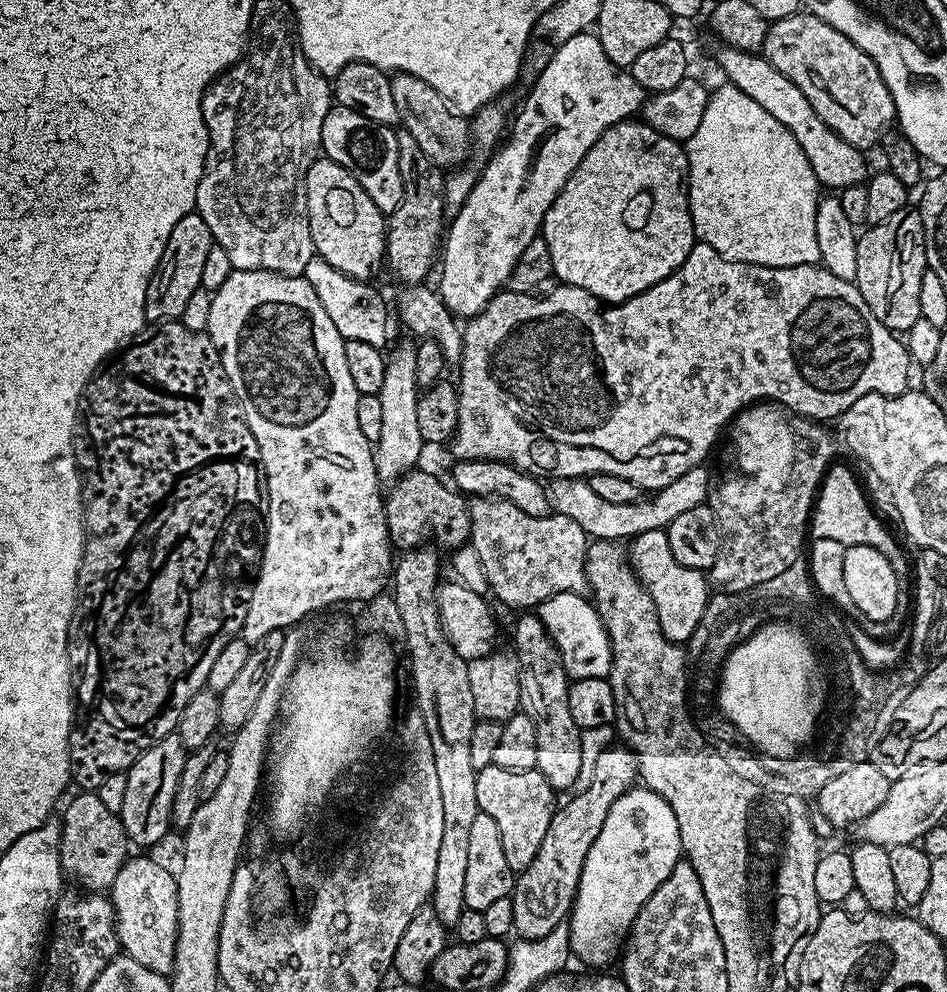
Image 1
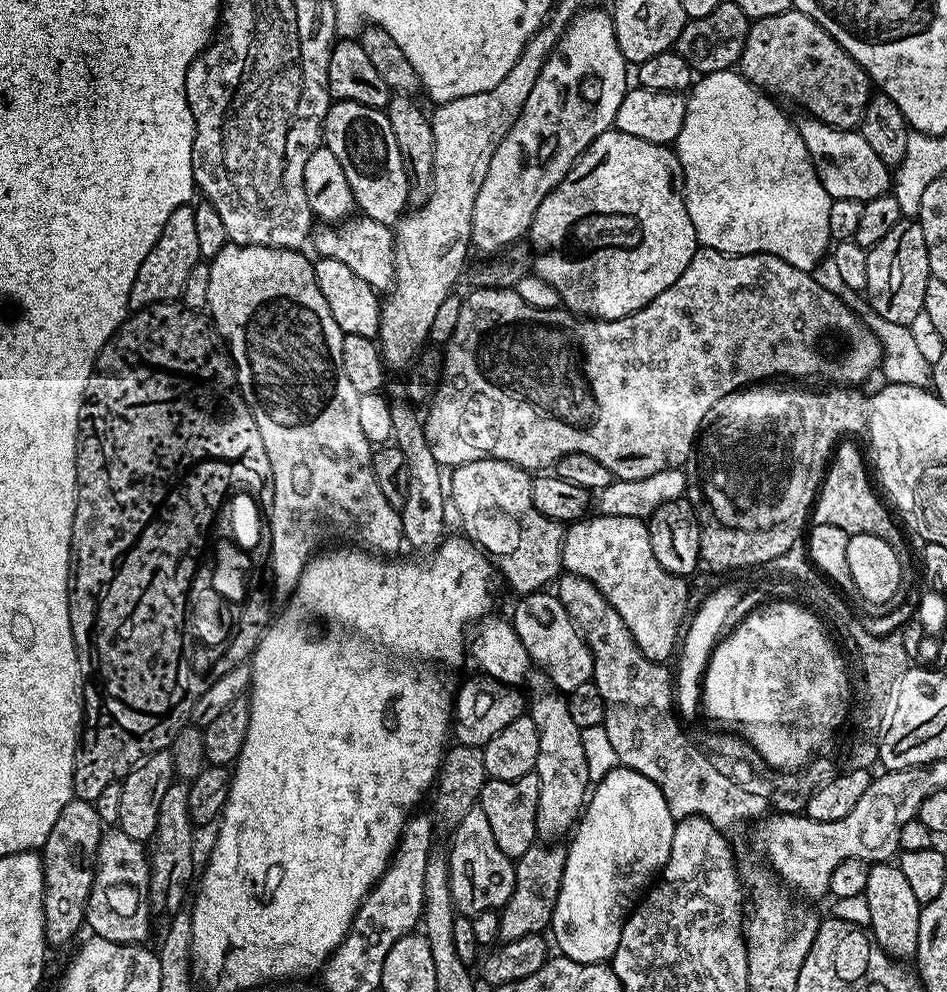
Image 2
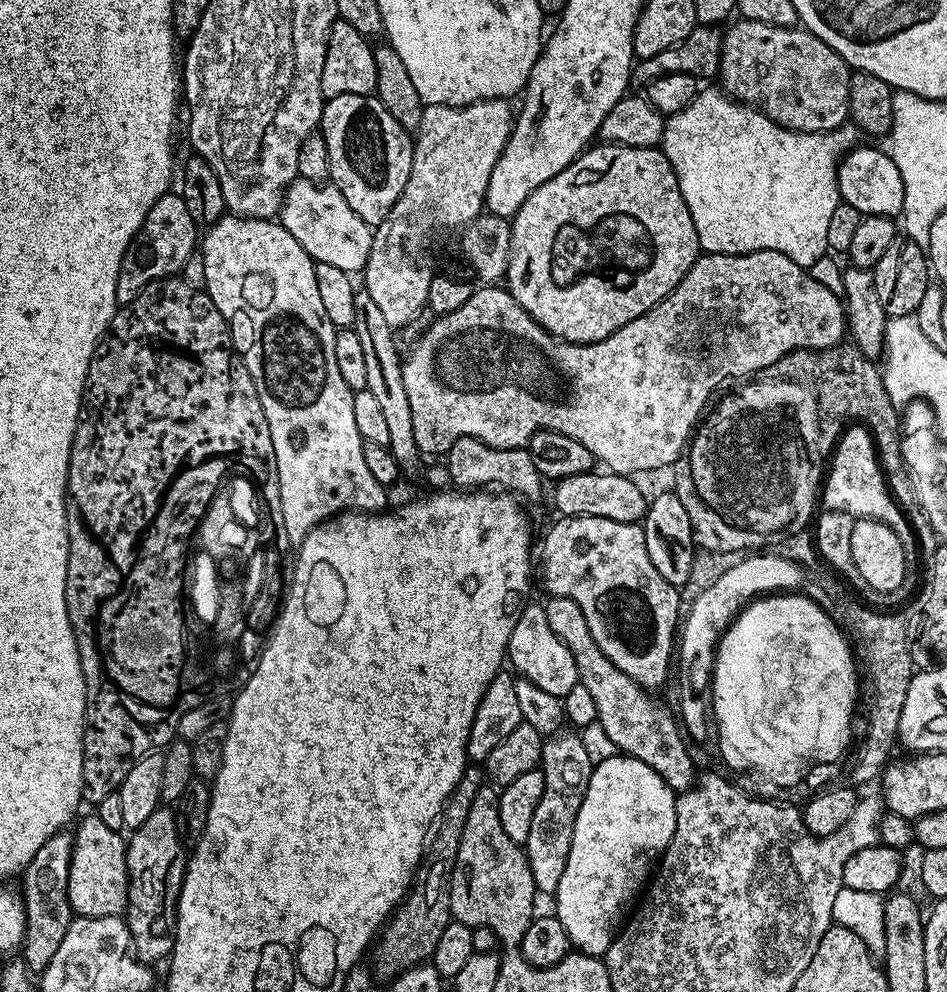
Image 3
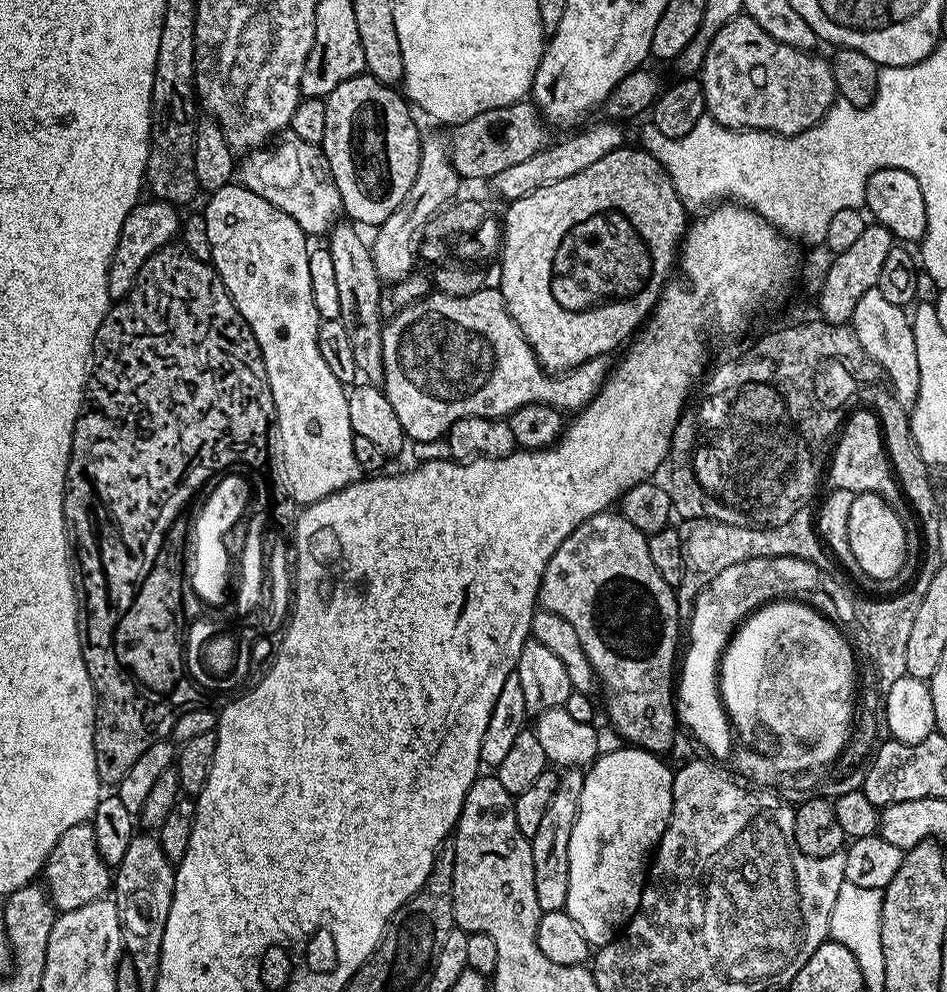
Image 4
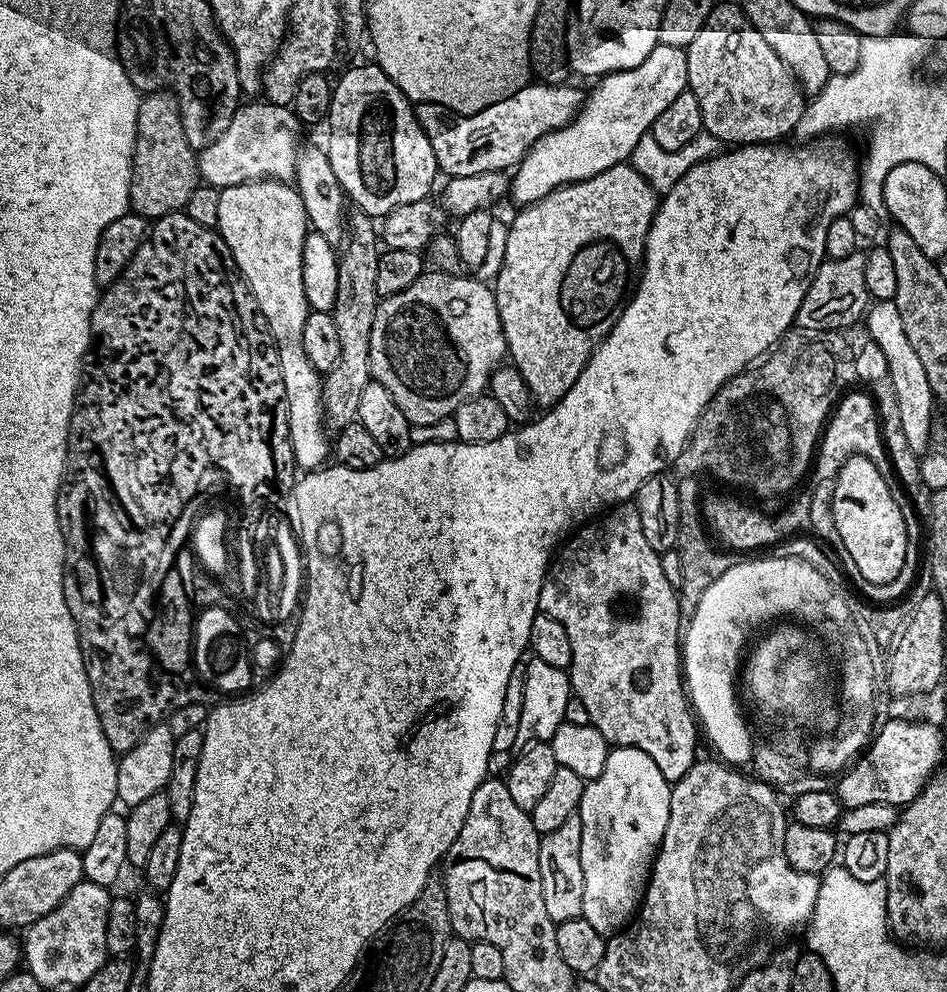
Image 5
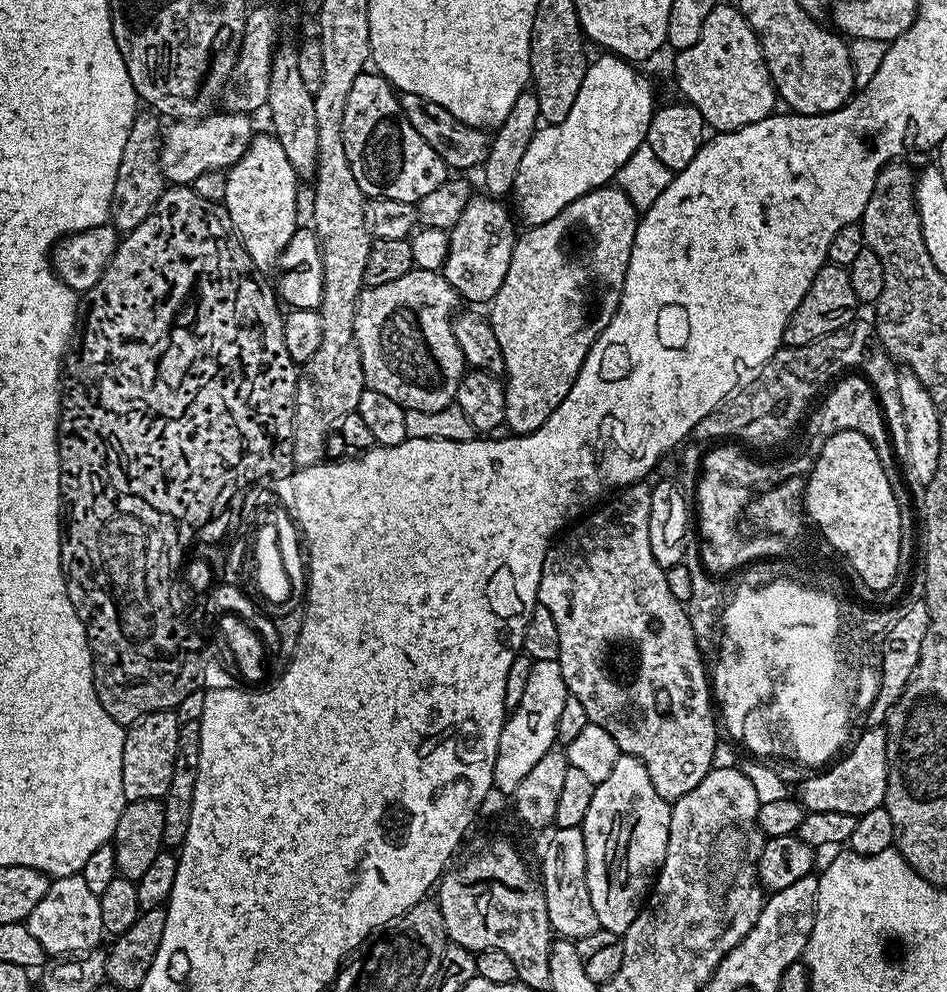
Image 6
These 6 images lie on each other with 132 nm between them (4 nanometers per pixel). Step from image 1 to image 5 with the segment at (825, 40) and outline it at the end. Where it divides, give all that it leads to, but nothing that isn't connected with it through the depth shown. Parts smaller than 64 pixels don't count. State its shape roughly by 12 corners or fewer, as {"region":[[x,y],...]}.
{"region":[[739,3],[686,49],[687,91],[724,146],[797,131],[806,93]]}

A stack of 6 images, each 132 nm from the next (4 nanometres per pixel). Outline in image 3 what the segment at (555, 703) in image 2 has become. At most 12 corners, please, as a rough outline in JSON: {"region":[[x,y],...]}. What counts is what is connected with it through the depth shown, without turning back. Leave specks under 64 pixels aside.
{"region":[[575,731],[545,739],[530,874],[555,894],[593,770]]}

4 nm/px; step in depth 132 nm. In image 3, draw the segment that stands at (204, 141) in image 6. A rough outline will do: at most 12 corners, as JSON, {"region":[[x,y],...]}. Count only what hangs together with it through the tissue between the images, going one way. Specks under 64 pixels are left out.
{"region":[[299,178],[278,218],[317,264],[363,271],[373,229]]}

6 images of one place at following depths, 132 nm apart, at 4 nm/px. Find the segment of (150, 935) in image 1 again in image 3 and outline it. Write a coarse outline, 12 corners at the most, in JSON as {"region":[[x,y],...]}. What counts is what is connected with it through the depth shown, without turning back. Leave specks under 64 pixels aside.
{"region":[[89,814],[72,837],[68,901],[123,917],[128,845]]}

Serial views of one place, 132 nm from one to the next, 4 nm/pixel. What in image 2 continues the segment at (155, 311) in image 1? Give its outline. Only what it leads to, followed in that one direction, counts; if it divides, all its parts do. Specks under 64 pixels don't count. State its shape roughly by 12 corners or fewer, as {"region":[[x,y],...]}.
{"region":[[195,209],[170,214],[132,291],[160,304],[183,295],[202,258]]}

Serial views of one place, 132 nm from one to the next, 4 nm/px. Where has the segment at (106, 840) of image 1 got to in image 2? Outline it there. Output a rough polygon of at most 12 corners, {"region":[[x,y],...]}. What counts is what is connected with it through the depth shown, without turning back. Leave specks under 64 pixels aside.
{"region":[[73,798],[42,849],[44,938],[85,927],[106,825]]}

